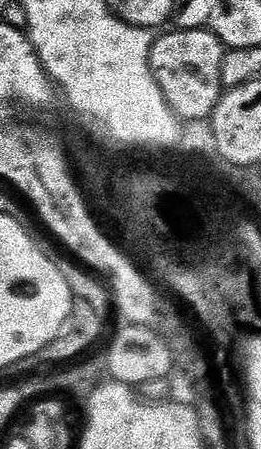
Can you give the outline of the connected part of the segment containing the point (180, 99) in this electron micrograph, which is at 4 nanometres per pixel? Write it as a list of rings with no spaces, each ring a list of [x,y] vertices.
[[[176,28],[174,32],[156,36],[151,46],[151,70],[169,107],[178,117],[184,122],[206,122],[224,92],[221,63],[225,46],[207,29]]]

